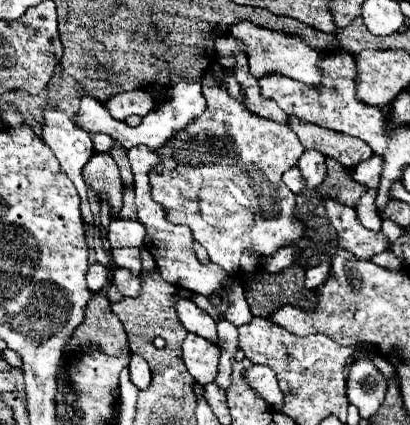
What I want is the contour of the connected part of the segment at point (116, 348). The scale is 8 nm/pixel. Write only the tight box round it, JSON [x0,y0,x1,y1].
[65,288,132,358]

